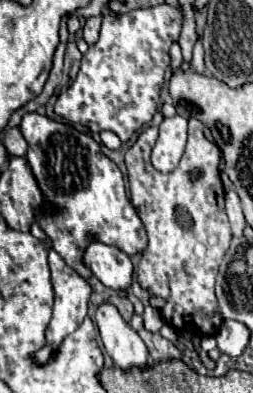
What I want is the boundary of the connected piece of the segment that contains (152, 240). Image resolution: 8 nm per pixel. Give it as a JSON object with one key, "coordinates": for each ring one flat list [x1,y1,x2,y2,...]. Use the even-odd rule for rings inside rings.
{"coordinates":[[189,119,185,153,181,157,181,163,171,173,161,173,151,165,151,149,157,141,157,135,159,135,157,127,147,127,125,155,131,205,137,211,137,215,143,221,143,227,147,231,147,247,141,251,137,281,139,281,141,289,145,289,151,297,161,297,165,301,165,305,159,311,161,311,163,319,169,321,167,325,171,325,179,331,187,329,187,327,181,327,181,321,193,321,187,317,201,313,201,317,211,321,211,315,217,311,215,277,217,277,217,269,219,269,219,265,229,249,231,237,233,237,231,227,229,227,229,219,225,215,225,191,223,191,223,183,219,179,221,151,215,143,211,143,203,135,203,129,205,127,201,121],[193,169,201,171,199,179,189,177,189,173]]}

